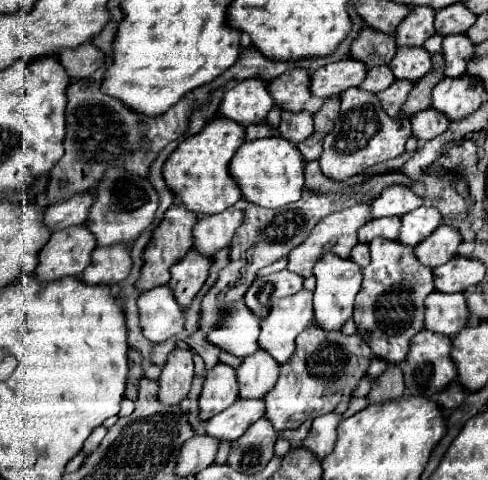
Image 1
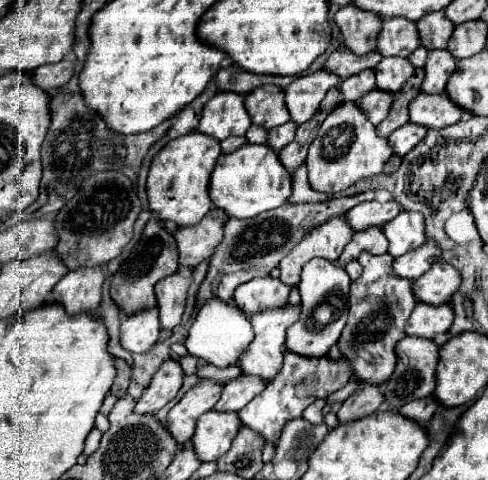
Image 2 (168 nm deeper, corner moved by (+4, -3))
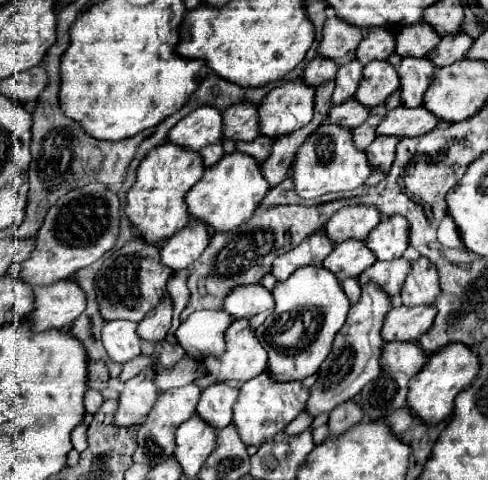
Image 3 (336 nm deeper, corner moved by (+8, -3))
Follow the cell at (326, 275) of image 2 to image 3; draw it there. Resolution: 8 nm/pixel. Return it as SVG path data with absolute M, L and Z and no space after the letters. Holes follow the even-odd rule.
M300 267L300 271L294 271L286 281L276 283L274 291L274 315L268 317L258 329L256 337L260 343L264 343L264 349L268 353L268 375L276 381L300 381L314 373L318 373L322 361L332 351L332 341L338 329L344 325L344 319L348 315L350 303L342 291L340 281L324 267ZM280 313L304 313L304 341L288 341L288 349L278 351L274 349L272 337L268 337L270 327L274 321L278 321Z

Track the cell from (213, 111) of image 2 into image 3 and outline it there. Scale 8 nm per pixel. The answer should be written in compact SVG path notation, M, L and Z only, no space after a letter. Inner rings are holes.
M198 107L168 131L168 139L190 151L218 143L222 141L222 113L214 107Z

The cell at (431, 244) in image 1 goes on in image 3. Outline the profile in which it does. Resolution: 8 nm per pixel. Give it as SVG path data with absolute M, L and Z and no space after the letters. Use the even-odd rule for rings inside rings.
M400 257L400 259L394 259L394 261L376 261L372 267L368 267L360 277L358 277L358 283L366 285L366 283L376 283L384 293L388 293L390 297L398 295L400 289L402 289L402 283L408 275L408 267L410 267L410 261Z

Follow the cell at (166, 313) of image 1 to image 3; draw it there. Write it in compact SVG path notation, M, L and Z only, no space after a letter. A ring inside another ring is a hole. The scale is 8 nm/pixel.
M126 319L108 321L102 327L102 345L108 357L116 363L126 363L140 355L140 339L136 335L136 323Z

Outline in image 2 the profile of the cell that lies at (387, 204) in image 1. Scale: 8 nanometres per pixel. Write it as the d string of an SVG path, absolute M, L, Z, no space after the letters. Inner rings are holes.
M390 199L386 203L368 201L368 203L356 205L352 211L348 211L346 217L348 217L348 223L354 231L362 231L362 229L372 227L372 225L382 227L384 223L392 221L400 211L402 211L402 207L394 199Z

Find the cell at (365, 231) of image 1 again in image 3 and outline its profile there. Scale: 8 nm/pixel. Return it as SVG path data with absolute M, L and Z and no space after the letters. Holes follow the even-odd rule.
M340 243L334 245L332 253L324 259L324 267L336 275L338 281L358 277L364 269L374 265L376 259L372 259L372 253L364 243Z

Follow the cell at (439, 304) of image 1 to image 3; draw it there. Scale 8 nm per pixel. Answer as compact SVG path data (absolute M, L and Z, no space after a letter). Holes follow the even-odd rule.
M434 305L424 307L394 307L384 317L382 327L382 339L388 341L412 341L416 343L424 331L432 325L432 319L436 317Z

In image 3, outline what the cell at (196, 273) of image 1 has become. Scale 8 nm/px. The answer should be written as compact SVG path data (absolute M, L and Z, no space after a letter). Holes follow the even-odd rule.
M164 297L140 323L138 323L138 335L144 341L160 343L166 339L172 319L172 301L170 297Z

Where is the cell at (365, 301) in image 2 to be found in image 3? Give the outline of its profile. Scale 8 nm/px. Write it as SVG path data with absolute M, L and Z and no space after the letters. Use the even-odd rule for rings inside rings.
M368 283L362 287L362 297L356 305L350 307L348 319L338 331L332 353L326 357L318 371L316 383L310 387L310 397L306 401L306 411L312 417L318 417L320 413L330 413L338 405L354 399L360 389L376 379L380 375L380 351L382 351L382 339L380 339L380 327L384 323L384 315L392 309L392 301L380 287L374 287L374 283Z

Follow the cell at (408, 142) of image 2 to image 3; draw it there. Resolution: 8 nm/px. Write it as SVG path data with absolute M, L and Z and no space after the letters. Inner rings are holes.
M376 137L372 141L372 145L364 151L366 157L368 157L368 163L372 169L380 169L382 173L388 173L390 171L390 165L394 161L394 149L396 149L396 143L400 139L396 137Z

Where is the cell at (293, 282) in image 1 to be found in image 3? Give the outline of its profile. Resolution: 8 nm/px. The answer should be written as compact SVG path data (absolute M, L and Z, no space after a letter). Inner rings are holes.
M252 285L252 287L236 287L236 291L232 291L224 299L222 309L236 321L236 319L250 319L272 307L274 307L272 293L262 285Z

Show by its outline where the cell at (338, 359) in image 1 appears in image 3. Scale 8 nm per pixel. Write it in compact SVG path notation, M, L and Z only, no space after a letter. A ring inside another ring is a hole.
M262 373L240 387L240 395L234 405L232 423L238 429L238 435L244 445L260 447L262 443L272 441L278 431L282 431L292 419L296 419L304 411L306 399L308 399L308 391L302 389L300 381L278 383L278 381L272 381L268 373Z

